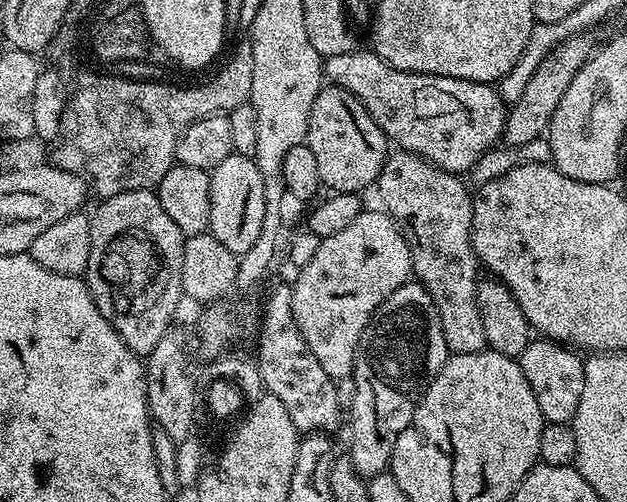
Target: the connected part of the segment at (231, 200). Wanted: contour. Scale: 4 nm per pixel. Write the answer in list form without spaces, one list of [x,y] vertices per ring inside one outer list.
[[[233,153],[209,174],[209,233],[234,255],[243,255],[245,249],[257,245],[261,221],[265,221],[265,181],[261,181],[261,169],[257,169],[252,156]]]

